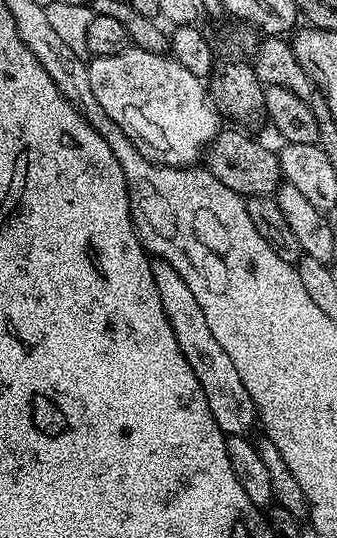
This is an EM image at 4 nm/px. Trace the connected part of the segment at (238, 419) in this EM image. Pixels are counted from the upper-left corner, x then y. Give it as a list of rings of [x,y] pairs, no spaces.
[[[155,260],[151,269],[156,291],[160,291],[160,303],[164,305],[164,315],[168,315],[168,323],[172,327],[172,335],[176,335],[176,343],[180,343],[180,351],[188,367],[192,367],[192,375],[196,375],[200,382],[204,399],[208,399],[208,411],[212,411],[212,419],[216,419],[224,434],[249,434],[249,429],[258,421],[258,408],[252,403],[252,395],[248,395],[248,387],[244,387],[232,359],[228,359],[228,355],[224,355],[224,347],[216,343],[208,327],[208,319],[204,319],[204,311],[200,311],[200,303],[196,303],[196,295],[188,291],[188,283],[180,279],[167,261]]]

